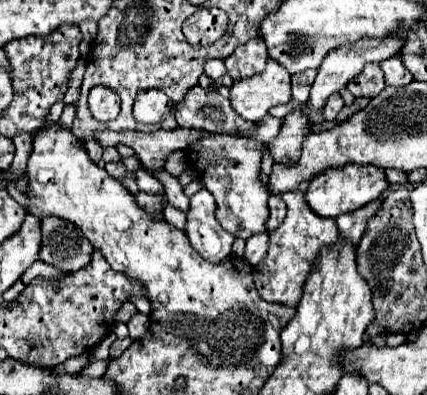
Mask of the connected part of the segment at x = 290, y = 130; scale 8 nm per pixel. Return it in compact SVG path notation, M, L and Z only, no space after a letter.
M295 109L283 117L283 127L275 141L267 143L267 149L275 163L283 163L287 167L295 165L301 155L301 143L311 133L309 115L303 109Z

